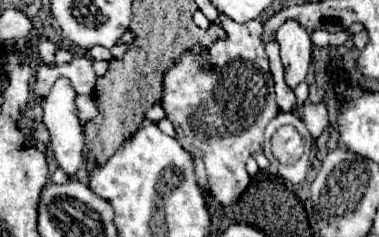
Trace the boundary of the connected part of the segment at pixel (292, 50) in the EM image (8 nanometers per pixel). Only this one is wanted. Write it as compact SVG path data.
M287 20L277 30L277 42L281 46L281 60L285 66L285 82L295 90L305 82L311 64L311 40L309 32L295 20Z

